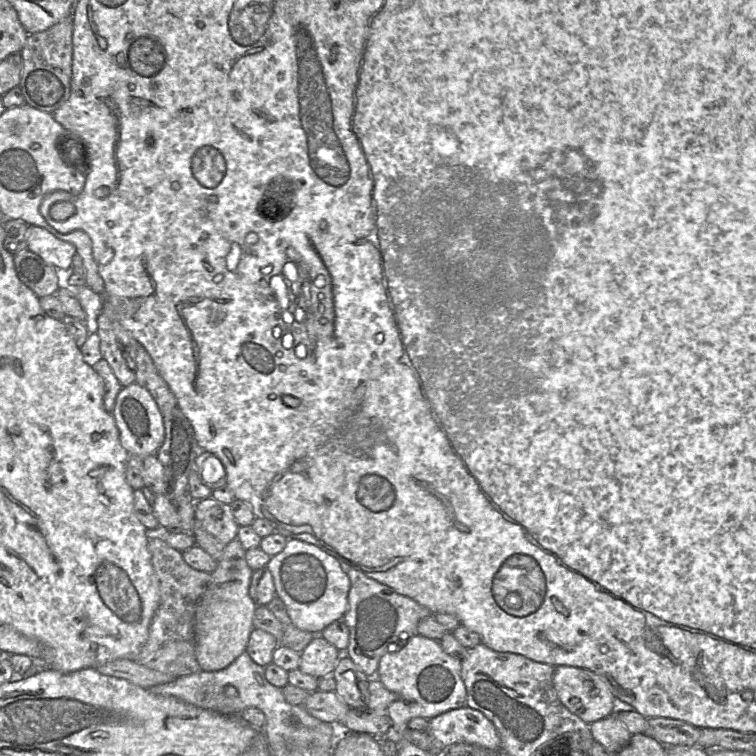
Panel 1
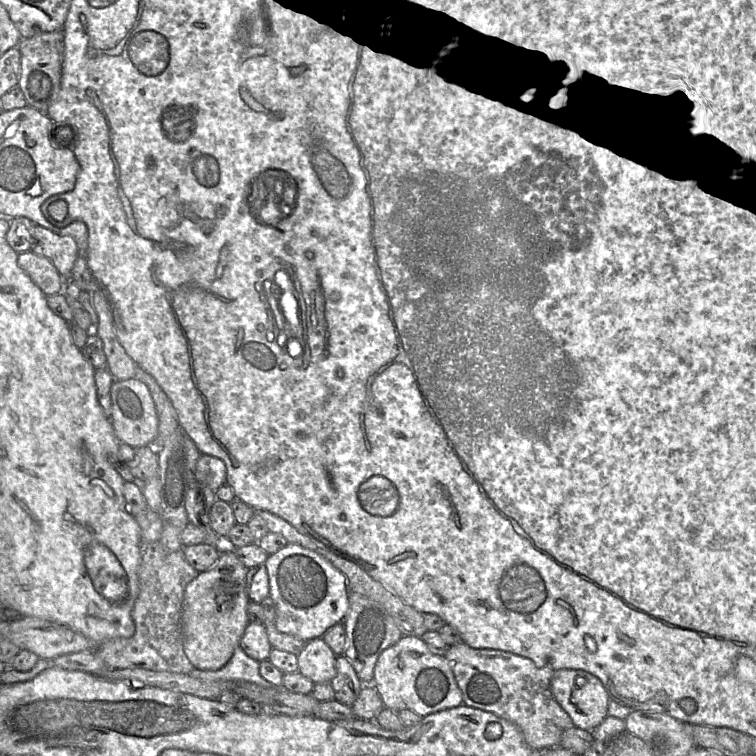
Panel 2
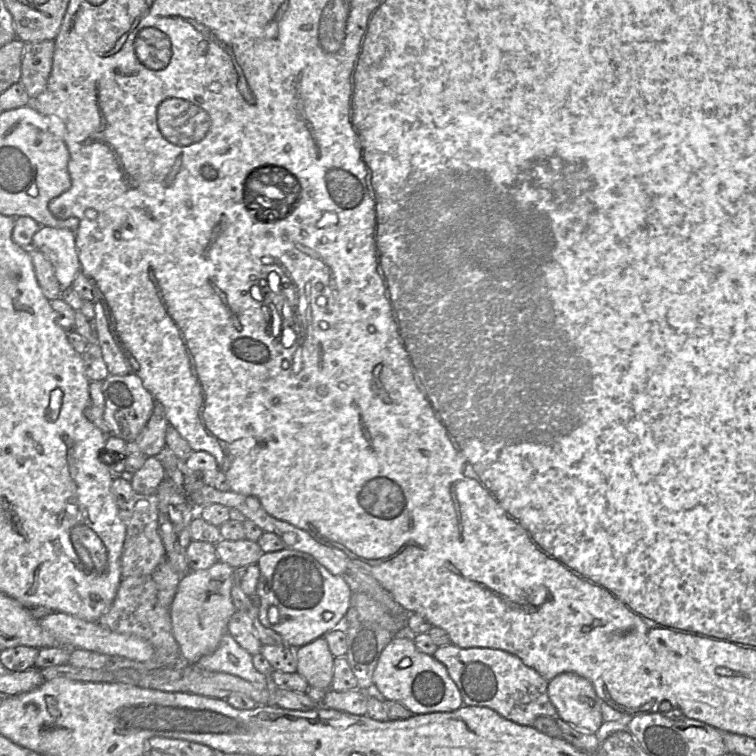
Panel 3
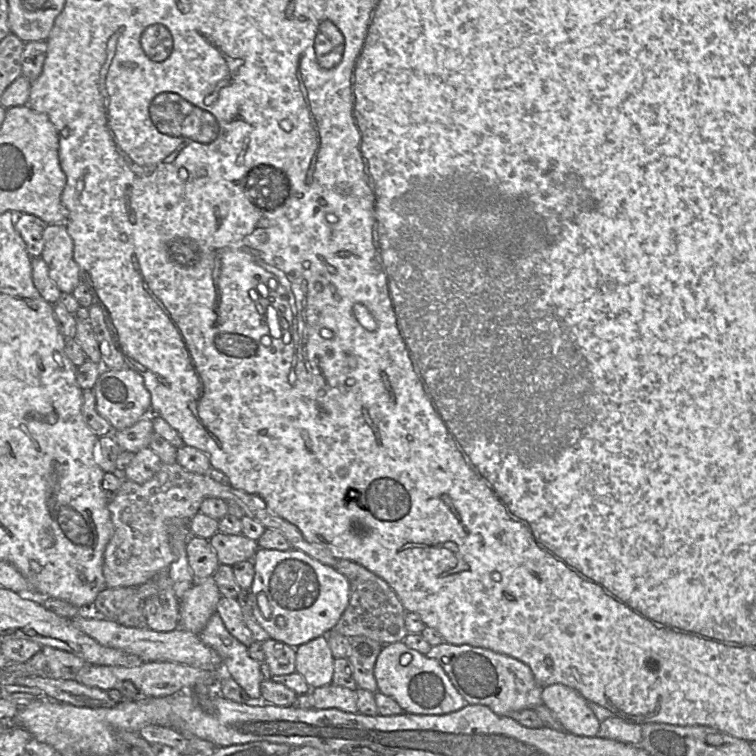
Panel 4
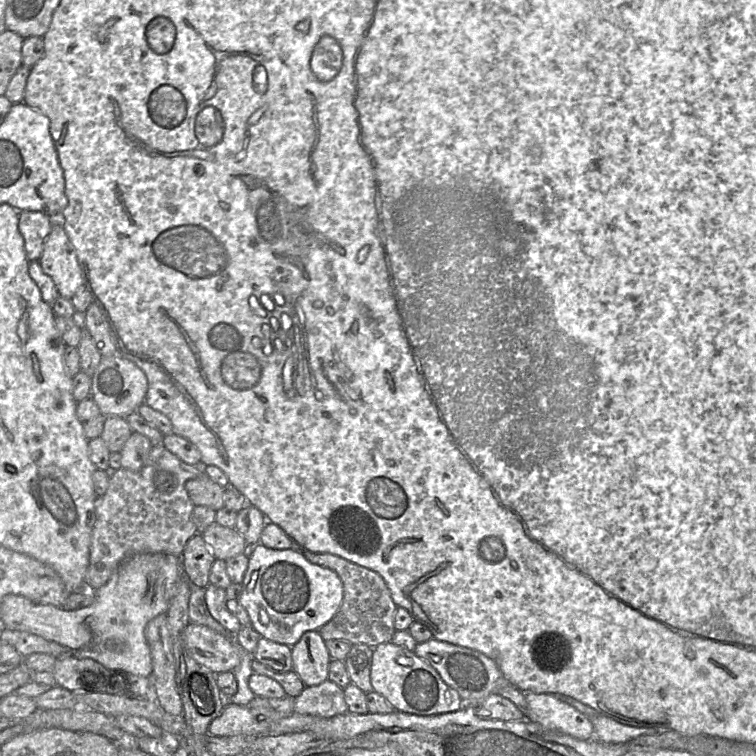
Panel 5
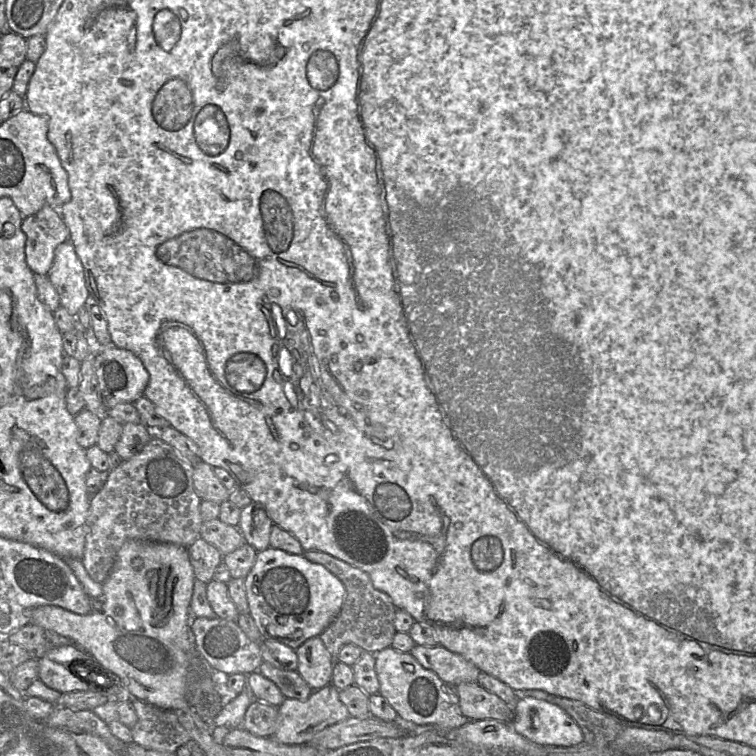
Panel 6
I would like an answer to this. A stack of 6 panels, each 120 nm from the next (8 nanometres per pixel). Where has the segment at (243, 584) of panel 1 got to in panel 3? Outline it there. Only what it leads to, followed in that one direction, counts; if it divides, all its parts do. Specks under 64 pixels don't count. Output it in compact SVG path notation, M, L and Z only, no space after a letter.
M219 560L207 569L189 570L180 579L170 614L173 635L179 645L183 663L195 664L201 657L212 653L227 633L229 619L236 611L231 599L234 570Z

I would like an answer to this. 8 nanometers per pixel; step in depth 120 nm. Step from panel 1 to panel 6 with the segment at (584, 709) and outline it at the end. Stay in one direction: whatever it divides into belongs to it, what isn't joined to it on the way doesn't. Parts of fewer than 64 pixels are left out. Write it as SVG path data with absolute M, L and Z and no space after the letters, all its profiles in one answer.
M519 697L512 725L517 733L541 746L571 747L583 742L579 725L562 708L532 697Z

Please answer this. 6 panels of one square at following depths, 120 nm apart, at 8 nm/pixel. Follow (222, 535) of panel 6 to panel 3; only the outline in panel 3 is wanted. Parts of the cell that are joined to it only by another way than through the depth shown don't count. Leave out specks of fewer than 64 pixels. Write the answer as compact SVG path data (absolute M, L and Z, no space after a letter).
M247 538L236 541L220 539L215 547L219 560L233 568L257 564L264 553L257 541Z

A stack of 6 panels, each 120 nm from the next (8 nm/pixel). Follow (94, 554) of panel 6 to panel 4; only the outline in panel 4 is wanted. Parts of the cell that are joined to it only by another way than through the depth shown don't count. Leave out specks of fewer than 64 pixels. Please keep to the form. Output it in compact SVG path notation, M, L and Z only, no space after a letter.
M178 462L172 464L162 463L159 471L145 483L139 484L129 479L122 480L117 494L108 502L114 532L103 555L103 576L106 587L138 587L158 575L166 574L167 569L174 560L168 540L168 521L172 518L192 520L193 516L200 512L200 505L206 498L220 498L225 501L235 502L243 509L245 515L261 523L265 528L277 529L282 532L292 548L306 553L325 565L334 568L336 562L340 560L331 555L328 550L308 542L295 525L272 513L265 501L259 496L235 489L230 485L222 485L213 480L208 474L190 472Z

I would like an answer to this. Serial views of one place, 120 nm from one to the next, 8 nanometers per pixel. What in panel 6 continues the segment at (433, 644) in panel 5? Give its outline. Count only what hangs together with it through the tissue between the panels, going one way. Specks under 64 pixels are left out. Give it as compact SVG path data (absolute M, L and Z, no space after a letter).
M416 644L410 654L426 669L432 670L447 684L477 682L480 670L461 655L441 645Z

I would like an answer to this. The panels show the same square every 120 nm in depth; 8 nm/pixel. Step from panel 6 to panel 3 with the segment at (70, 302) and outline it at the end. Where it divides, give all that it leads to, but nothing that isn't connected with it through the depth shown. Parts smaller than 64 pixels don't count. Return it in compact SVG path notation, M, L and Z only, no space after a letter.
M39 226L33 236L36 250L42 252L52 263L55 276L63 288L72 286L80 272L80 263L75 244L75 233L65 228Z

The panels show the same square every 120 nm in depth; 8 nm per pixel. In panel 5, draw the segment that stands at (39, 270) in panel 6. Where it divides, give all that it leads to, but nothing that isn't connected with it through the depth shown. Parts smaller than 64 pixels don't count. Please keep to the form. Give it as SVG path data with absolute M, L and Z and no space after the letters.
M40 211L19 212L18 229L24 238L24 248L29 261L40 259L53 223L52 217Z

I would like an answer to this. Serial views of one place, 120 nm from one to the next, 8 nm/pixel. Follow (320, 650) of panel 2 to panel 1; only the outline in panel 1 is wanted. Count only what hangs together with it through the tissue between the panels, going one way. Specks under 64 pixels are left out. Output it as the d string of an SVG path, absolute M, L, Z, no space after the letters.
M315 636L300 653L298 669L317 679L330 676L334 672L339 658L342 657L342 653L321 636Z

